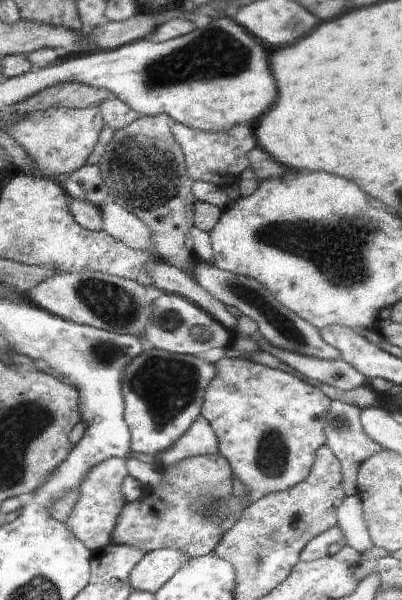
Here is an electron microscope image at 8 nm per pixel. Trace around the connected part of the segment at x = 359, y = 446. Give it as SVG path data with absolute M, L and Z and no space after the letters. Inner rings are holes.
M330 399L327 412L324 414L324 433L326 436L325 445L327 445L340 460L343 486L346 496L356 493L356 474L360 464L372 454L375 454L379 449L383 449L371 440L360 422L361 409L358 406L349 404L339 399Z

